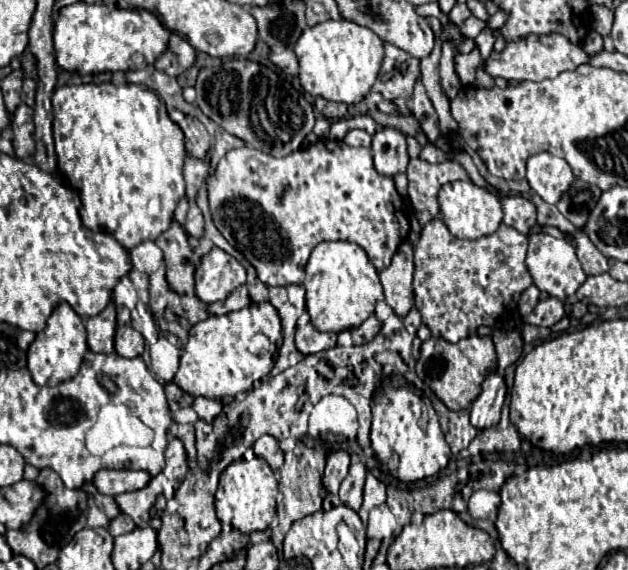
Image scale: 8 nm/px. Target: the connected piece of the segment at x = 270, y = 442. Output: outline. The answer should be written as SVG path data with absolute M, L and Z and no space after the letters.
M271 435L259 437L257 443L253 445L253 451L255 451L255 455L263 457L271 465L273 471L277 471L283 465L283 451L281 451L277 439L271 437Z

